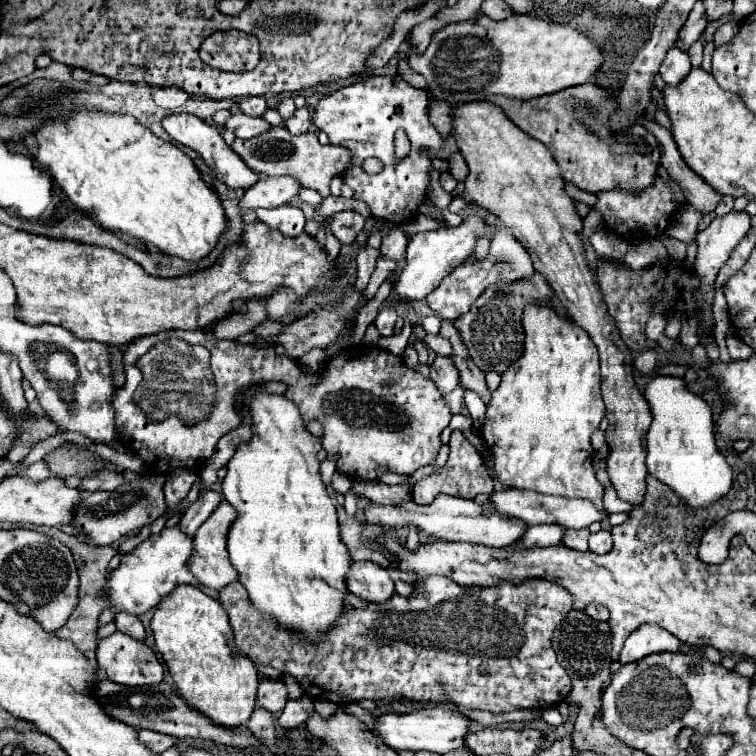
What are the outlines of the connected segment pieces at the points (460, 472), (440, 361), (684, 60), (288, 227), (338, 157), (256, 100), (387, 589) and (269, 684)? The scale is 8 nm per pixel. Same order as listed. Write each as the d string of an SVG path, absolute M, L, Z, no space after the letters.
M454 430L451 434L450 453L447 464L443 466L441 474L431 474L415 484L413 498L417 504L429 504L437 494L449 494L459 498L473 500L479 494L491 494L493 492L493 480L489 477L480 452L468 441L461 431Z
M439 356L431 366L431 380L443 394L449 394L451 390L455 390L459 384L459 378L457 378L457 368L453 360Z
M673 46L669 52L667 52L667 58L663 60L661 64L661 78L665 80L665 84L671 84L671 86L677 86L681 84L681 80L689 74L691 70L691 62L689 62L689 56L687 52L679 50L677 46Z
M289 204L289 206L279 206L273 210L255 210L257 218L263 220L269 228L279 230L285 236L299 236L305 228L305 214L301 208Z
M273 126L269 130L269 134L261 134L261 136L251 138L251 140L235 138L231 148L241 156L241 160L253 172L265 174L265 176L293 176L293 178L299 180L299 184L303 188L313 188L323 198L329 196L331 180L335 176L343 176L345 170L349 170L349 158L351 158L347 148L341 148L341 146L335 146L335 144L321 146L315 132L305 132L305 134L299 134L299 136L291 136L281 126Z
M263 96L241 98L241 100L237 100L237 104L239 104L241 112L247 116L261 116L267 110L267 100Z
M353 562L349 574L345 574L349 592L367 602L385 602L395 594L395 584L389 572L375 562Z
M261 680L257 690L257 704L273 714L281 712L287 702L287 686L281 680Z

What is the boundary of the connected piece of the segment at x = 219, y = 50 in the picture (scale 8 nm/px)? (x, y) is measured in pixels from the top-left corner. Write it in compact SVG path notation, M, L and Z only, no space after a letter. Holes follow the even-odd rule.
M237 30L217 32L201 44L199 54L203 62L213 64L213 68L225 72L241 72L259 64L259 42L255 36ZM231 36L235 42L229 44Z

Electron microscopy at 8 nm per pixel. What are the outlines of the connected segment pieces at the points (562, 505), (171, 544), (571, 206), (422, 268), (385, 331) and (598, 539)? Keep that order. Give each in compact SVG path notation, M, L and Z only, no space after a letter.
M505 490L505 492L493 492L491 494L491 504L495 510L505 512L509 516L515 516L523 520L525 524L559 524L563 528L587 528L593 522L601 522L603 518L609 516L605 508L593 506L593 502L585 502L583 498L561 498L561 496L547 496L547 494L537 494L531 490Z
M179 526L175 528L163 528L159 534L151 534L145 542L141 542L133 552L125 554L121 558L121 564L117 570L109 576L109 588L103 590L103 594L111 600L113 612L127 610L129 614L141 616L155 608L161 600L161 596L169 594L179 584L194 584L199 586L207 595L219 601L219 593L199 584L193 574L189 572L187 564L193 554L193 538L189 538Z
M467 102L467 104L457 104L451 108L451 124L453 124L453 136L457 140L459 152L465 158L469 166L469 176L465 180L465 200L473 200L477 206L489 210L495 214L507 230L529 250L535 270L545 276L549 286L555 290L557 298L567 310L569 320L573 324L581 326L589 338L593 340L597 352L599 352L599 362L601 362L601 394L607 406L607 420L609 426L605 430L605 438L609 444L609 456L607 456L607 472L611 478L611 484L615 486L619 498L631 502L633 506L641 506L645 500L645 454L647 454L647 442L645 434L651 424L651 412L647 406L647 400L639 392L633 380L633 370L629 364L625 364L625 358L629 356L629 350L625 342L619 336L619 330L615 328L611 316L607 314L607 306L603 302L603 296L599 294L599 284L597 284L597 266L599 266L599 256L595 254L589 238L583 236L583 220L575 210L575 200L567 196L565 192L565 180L563 174L553 160L553 154L549 148L545 148L541 142L533 140L529 134L519 130L507 114L491 104L491 102Z
M467 216L457 228L439 228L433 232L419 232L411 236L411 244L407 246L405 266L401 274L393 282L393 300L395 302L413 302L425 300L429 292L433 292L441 278L445 278L455 266L465 262L475 250L475 242L485 234L485 224L479 216Z
M381 308L379 316L375 318L375 326L379 328L381 336L393 336L395 332L395 320L397 320L397 314L395 310L389 310L389 308Z
M601 530L589 536L589 550L593 550L595 554L607 554L611 546L613 546L613 540L611 540L611 532L607 530Z

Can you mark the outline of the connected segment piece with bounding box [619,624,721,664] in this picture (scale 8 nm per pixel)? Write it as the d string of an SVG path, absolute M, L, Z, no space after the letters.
M657 624L639 626L625 640L625 646L621 650L619 662L621 664L629 664L629 662L635 662L639 658L645 658L645 654L653 654L653 652L677 652L677 650L681 650L681 652L699 650L701 654L705 654L705 658L709 658L713 662L721 662L721 654L715 648L697 648L697 646L683 644L671 632L665 632Z

